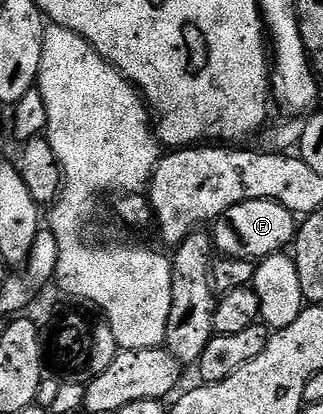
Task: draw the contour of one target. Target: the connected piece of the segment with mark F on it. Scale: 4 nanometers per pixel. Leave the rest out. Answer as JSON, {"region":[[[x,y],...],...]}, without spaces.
{"region":[[[246,200],[218,218],[210,233],[215,249],[223,257],[263,260],[291,247],[296,241],[297,229],[297,215],[292,214],[282,204],[274,200]]]}

